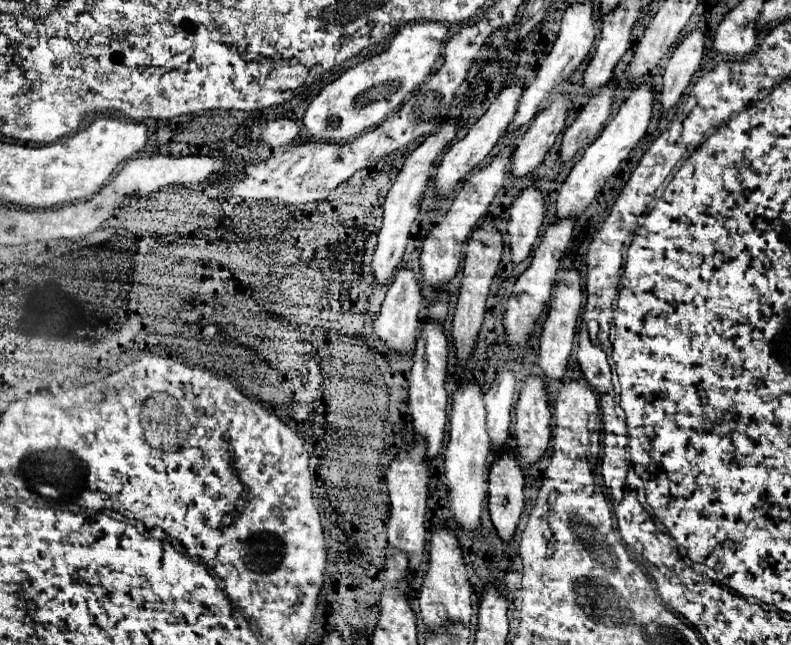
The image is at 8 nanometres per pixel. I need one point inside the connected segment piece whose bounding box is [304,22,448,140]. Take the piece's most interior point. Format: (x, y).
(369, 92)

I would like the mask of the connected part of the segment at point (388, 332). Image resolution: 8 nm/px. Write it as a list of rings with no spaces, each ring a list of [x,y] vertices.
[[[410,266],[396,270],[394,282],[390,284],[390,288],[386,292],[386,298],[384,298],[382,308],[380,308],[380,316],[376,318],[376,324],[374,324],[376,334],[396,352],[414,350],[420,306],[422,306],[422,286],[420,286],[420,280],[414,274],[414,270]]]

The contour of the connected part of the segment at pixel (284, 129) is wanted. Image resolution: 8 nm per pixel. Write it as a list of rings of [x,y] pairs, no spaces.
[[[280,118],[268,122],[260,140],[270,148],[280,148],[280,146],[290,146],[296,140],[296,136],[298,136],[298,126],[290,118]]]

